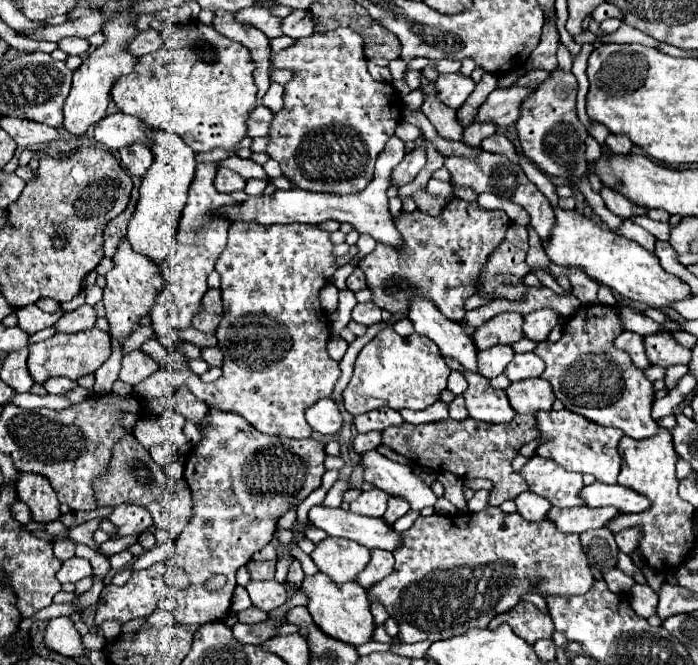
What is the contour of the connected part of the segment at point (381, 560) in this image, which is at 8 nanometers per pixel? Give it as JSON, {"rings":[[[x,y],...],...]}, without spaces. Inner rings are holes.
{"rings":[[[371,550],[371,560],[367,564],[367,568],[359,574],[357,582],[363,588],[371,588],[373,584],[377,584],[379,580],[383,580],[385,576],[391,574],[393,568],[393,554],[385,552],[385,550]]]}

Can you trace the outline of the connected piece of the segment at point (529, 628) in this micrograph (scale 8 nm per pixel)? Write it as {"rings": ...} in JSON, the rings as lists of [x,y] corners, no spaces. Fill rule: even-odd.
{"rings":[[[519,602],[509,612],[495,616],[489,622],[489,626],[499,626],[503,622],[507,622],[511,630],[515,630],[515,634],[523,638],[527,644],[535,644],[541,638],[551,638],[551,632],[553,632],[551,616],[541,612],[531,602]]]}

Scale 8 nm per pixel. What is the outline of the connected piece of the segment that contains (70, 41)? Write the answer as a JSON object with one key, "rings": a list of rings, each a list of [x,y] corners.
{"rings":[[[63,38],[63,40],[59,42],[59,48],[61,48],[63,52],[67,52],[67,54],[81,56],[81,54],[85,54],[85,52],[87,52],[89,42],[87,42],[87,40],[83,40],[83,38]]]}

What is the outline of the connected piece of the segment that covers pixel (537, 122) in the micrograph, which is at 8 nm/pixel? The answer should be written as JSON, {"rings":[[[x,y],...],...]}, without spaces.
{"rings":[[[561,68],[551,72],[551,78],[547,78],[531,98],[527,98],[521,106],[521,118],[515,122],[517,136],[523,148],[523,154],[545,174],[549,176],[559,176],[567,180],[571,186],[583,176],[587,176],[587,158],[585,158],[585,140],[587,140],[587,128],[579,122],[577,110],[575,110],[575,100],[577,100],[577,80],[571,72],[563,72]]]}

